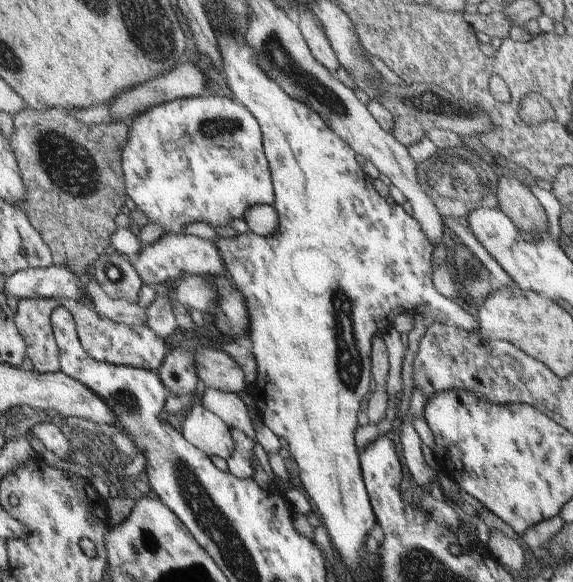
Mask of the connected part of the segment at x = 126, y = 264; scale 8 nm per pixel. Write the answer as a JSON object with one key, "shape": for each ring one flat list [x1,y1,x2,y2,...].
{"shape":[[122,253,104,254,93,264,94,276,102,288,117,299,138,303,146,282,136,270,132,259]]}

